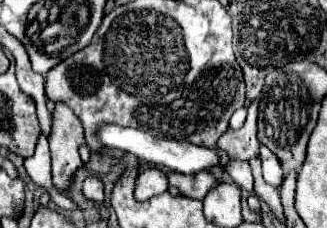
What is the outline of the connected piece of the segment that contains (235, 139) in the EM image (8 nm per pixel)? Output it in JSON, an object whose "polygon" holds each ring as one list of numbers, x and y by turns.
{"polygon":[[259,98,249,104,249,114,241,130,227,130,225,136,217,142,217,146,227,152,235,160,249,160,259,152,257,140,257,114,259,114]]}

